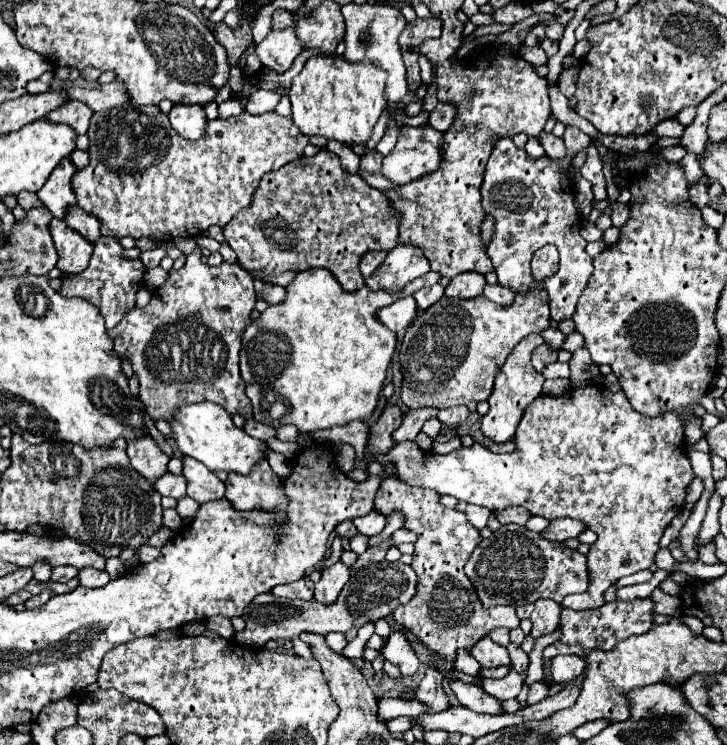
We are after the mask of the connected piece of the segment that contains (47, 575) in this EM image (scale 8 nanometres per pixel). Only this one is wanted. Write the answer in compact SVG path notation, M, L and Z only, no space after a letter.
M37 560L37 564L33 564L33 574L39 582L51 580L51 568L45 564L45 560Z

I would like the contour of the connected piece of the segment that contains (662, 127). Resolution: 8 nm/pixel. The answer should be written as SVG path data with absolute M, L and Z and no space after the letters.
M665 120L665 122L661 122L661 124L657 124L655 128L653 128L653 134L655 136L673 136L673 138L679 138L681 134L683 134L683 130L685 130L685 126L683 124L679 124L677 120Z

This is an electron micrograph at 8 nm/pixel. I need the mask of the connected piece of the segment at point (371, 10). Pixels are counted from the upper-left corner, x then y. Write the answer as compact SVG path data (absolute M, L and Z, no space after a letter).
M379 2L375 6L347 4L341 12L345 18L345 44L347 44L343 58L349 62L371 62L375 66L381 66L387 72L387 86L385 86L387 112L389 112L387 128L405 128L405 124L397 122L395 118L397 114L405 116L405 106L401 106L399 100L403 100L403 96L409 94L409 84L407 84L401 46L399 46L399 36L407 24L403 14L399 12L399 8L393 8L391 4L385 2Z

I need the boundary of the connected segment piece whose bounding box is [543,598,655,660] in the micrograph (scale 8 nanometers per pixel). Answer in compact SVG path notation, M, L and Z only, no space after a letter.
M635 598L629 602L621 602L621 600L605 602L601 608L595 608L589 612L573 612L573 608L563 608L561 622L559 622L561 638L543 650L543 658L551 660L553 656L559 656L559 654L583 656L597 648L611 650L621 640L627 640L629 636L649 632L655 626L653 616L655 616L655 602L651 598Z

